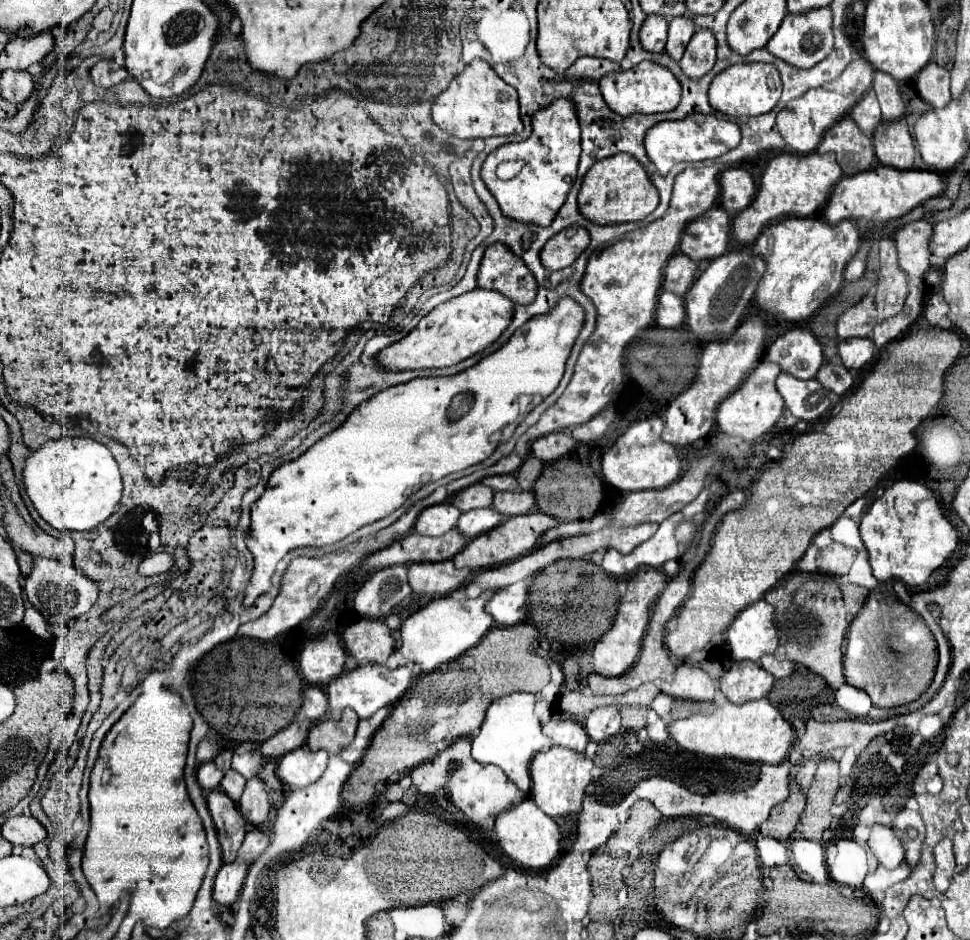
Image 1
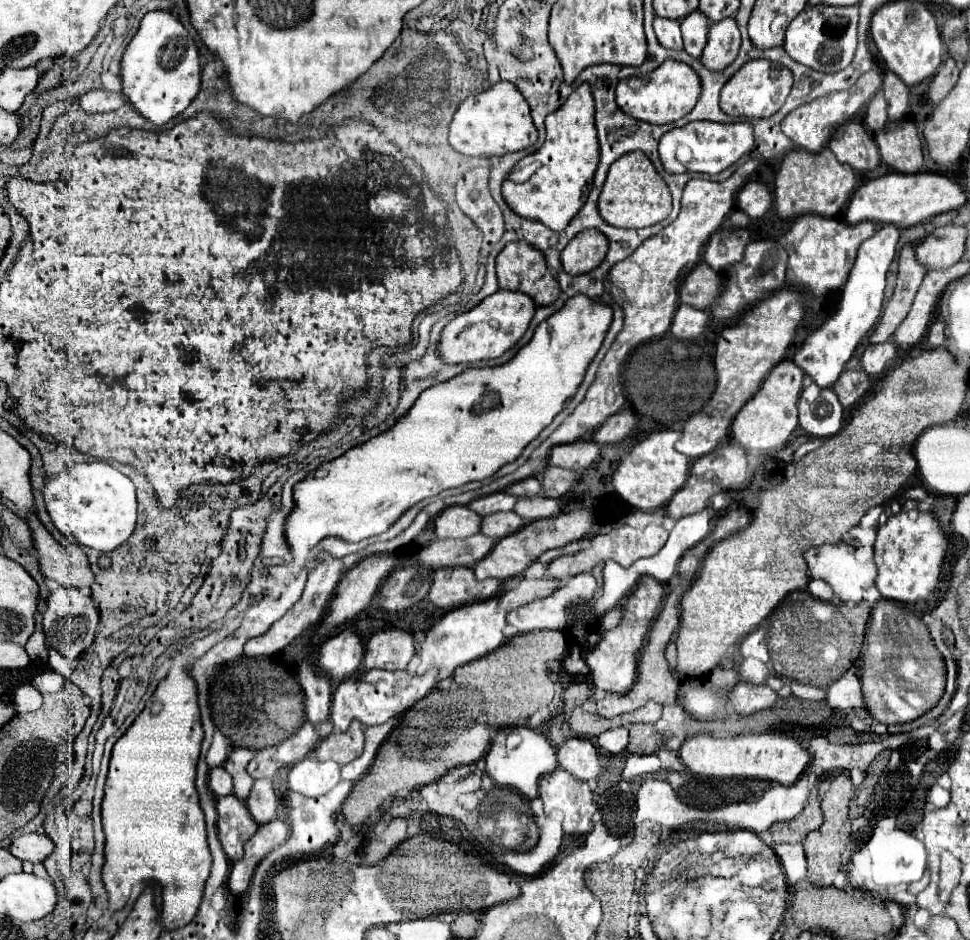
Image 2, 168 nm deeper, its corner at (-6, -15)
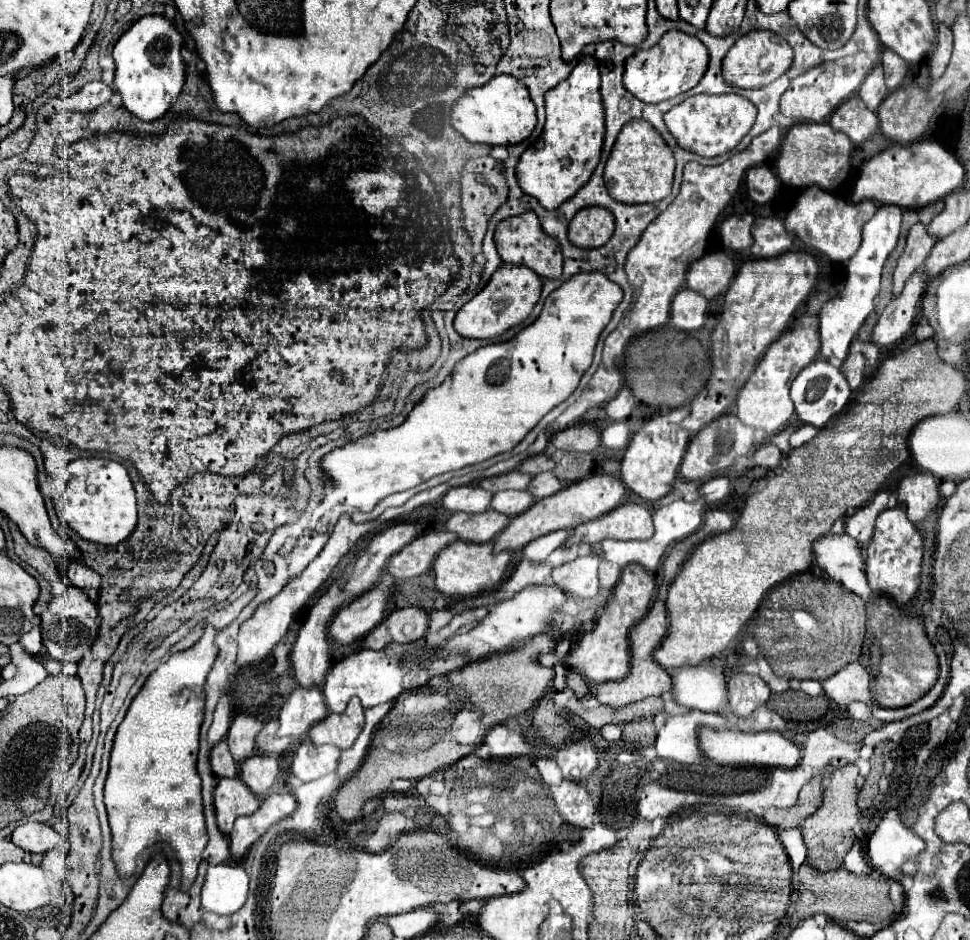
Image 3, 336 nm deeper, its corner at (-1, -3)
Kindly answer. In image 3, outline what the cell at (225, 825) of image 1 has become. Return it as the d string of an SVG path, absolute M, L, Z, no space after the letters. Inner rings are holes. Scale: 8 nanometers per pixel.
M239 776L219 780L215 788L215 810L217 826L221 832L229 834L237 816L253 814L259 806L261 806L259 796L255 796Z

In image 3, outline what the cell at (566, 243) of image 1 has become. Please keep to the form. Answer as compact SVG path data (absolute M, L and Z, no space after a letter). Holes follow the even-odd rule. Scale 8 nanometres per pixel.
M589 206L577 212L569 224L569 240L579 248L603 246L615 230L615 218L607 208Z

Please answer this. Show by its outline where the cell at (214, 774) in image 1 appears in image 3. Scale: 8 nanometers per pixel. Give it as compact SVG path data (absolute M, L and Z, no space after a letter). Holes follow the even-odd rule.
M225 740L221 744L215 744L211 750L211 768L215 772L215 776L219 778L235 778L239 774L239 764L233 760L229 746L225 744Z

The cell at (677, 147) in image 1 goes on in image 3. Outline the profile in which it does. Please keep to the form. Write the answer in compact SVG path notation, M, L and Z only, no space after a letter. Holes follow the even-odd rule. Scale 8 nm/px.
M697 94L673 106L663 116L663 120L681 148L691 150L705 158L713 158L713 156L721 156L733 150L755 124L755 116L757 116L755 104L743 96L737 96L737 94L701 96Z

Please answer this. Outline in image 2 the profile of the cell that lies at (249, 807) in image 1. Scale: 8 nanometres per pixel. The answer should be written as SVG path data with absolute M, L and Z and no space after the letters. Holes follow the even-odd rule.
M270 780L254 782L250 798L246 800L246 808L260 826L276 818L276 794L274 794L274 786Z

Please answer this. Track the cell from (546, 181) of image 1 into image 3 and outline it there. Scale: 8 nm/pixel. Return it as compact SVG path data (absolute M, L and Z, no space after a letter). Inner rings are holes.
M583 56L567 80L545 94L547 122L541 148L527 148L517 164L517 182L525 194L539 200L545 210L559 208L585 186L599 164L605 138L605 110L601 104L601 72L595 56Z

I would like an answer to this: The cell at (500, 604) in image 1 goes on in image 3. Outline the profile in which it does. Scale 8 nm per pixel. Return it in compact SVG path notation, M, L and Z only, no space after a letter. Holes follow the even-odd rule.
M599 554L579 556L573 562L557 566L551 574L551 580L565 592L569 592L569 596L575 600L593 598L599 590L599 576L597 576L599 562L601 562Z

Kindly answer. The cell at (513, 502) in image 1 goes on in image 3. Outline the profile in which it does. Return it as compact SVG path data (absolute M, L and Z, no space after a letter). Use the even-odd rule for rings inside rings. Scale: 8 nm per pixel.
M541 472L531 480L527 490L533 492L537 498L547 498L551 494L557 494L561 488L563 484L557 482L557 476L553 472Z

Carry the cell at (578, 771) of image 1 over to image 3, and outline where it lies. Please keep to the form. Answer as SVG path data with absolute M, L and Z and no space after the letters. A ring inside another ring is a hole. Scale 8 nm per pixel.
M563 780L561 786L553 788L553 798L557 802L559 814L573 826L591 828L595 816L595 804L589 792L573 780Z

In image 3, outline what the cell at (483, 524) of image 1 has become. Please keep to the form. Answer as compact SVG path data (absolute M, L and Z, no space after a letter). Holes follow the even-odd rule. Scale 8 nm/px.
M505 490L493 496L491 508L507 514L509 518L515 518L517 514L525 512L533 502L535 502L535 496L529 496L527 490Z

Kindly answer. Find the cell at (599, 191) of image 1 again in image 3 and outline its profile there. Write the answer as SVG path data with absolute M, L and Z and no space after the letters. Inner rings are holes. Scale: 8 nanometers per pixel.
M631 120L619 132L603 176L605 176L605 184L611 198L615 198L617 202L655 204L671 192L673 172L675 172L675 158L671 150L663 144L661 136L657 136L655 128L651 124L645 124L645 120Z

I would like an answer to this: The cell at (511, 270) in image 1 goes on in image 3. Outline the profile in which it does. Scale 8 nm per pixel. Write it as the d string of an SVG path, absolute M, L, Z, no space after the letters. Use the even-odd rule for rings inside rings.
M533 212L505 218L495 230L495 244L497 244L497 252L499 252L501 260L507 264L527 266L543 280L555 280L561 276L561 268L563 268L561 248L551 236L545 236L545 232Z

